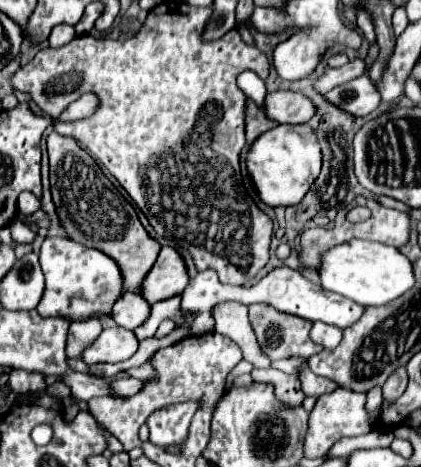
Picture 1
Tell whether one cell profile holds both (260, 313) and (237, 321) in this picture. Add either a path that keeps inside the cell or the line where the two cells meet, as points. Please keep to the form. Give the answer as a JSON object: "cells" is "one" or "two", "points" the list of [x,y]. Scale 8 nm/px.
{"cells":"two","points":[[248,306],[248,316],[253,331],[257,336],[258,344],[261,346],[262,352],[265,353],[266,356],[269,356],[272,359],[272,361]]}

